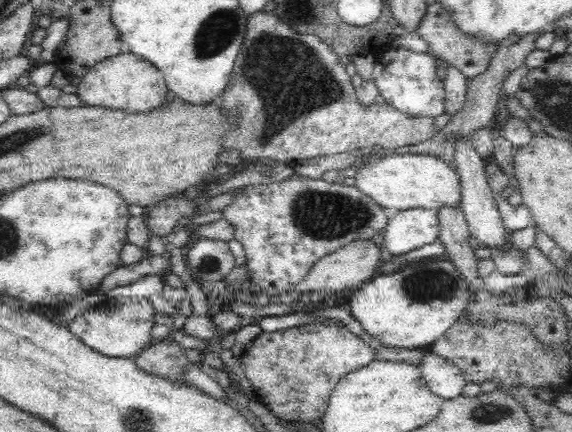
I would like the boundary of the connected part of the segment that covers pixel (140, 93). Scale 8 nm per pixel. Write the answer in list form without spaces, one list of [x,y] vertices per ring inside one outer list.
[[[119,53],[101,59],[94,64],[77,85],[77,96],[89,106],[103,106],[125,112],[147,112],[166,102],[168,86],[164,74],[151,62],[141,59],[136,54]]]

